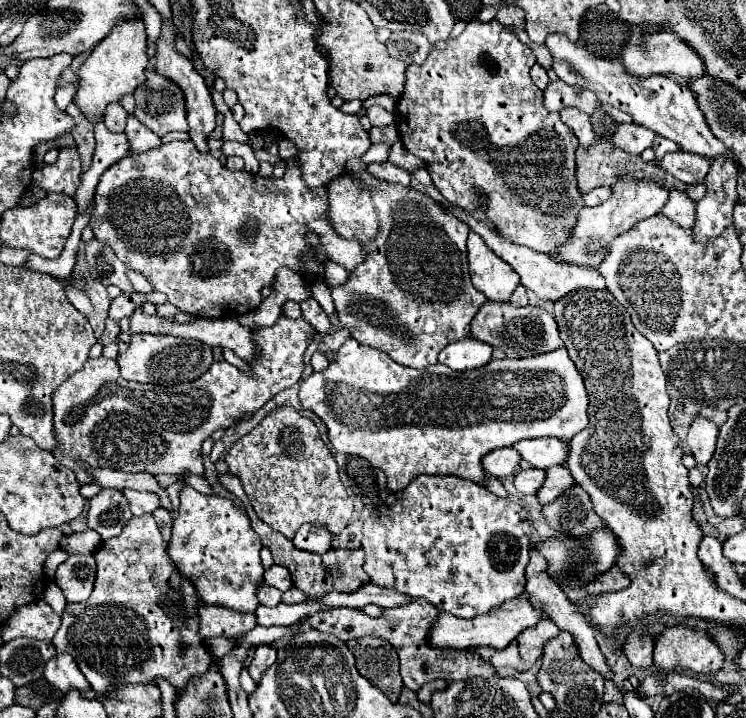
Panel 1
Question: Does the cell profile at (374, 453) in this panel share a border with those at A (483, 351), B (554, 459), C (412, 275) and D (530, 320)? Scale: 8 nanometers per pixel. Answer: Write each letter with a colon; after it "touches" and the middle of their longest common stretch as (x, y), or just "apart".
A: touches (466, 369)
B: touches (536, 438)
C: touches (389, 355)
D: touches (533, 355)

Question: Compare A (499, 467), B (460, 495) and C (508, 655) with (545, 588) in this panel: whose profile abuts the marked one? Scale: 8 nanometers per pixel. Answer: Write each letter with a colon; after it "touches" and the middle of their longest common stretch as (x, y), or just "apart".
A: apart
B: touches (526, 571)
C: touches (554, 622)

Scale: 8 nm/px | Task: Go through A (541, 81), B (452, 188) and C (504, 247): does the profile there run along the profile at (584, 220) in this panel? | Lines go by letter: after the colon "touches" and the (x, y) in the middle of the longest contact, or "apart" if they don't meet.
A: apart
B: touches (571, 232)
C: touches (576, 263)

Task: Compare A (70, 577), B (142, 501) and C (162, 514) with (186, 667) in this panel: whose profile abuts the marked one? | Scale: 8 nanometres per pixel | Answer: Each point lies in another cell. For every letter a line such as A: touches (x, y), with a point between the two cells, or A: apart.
A: touches (93, 584)
B: touches (142, 514)
C: touches (158, 528)

